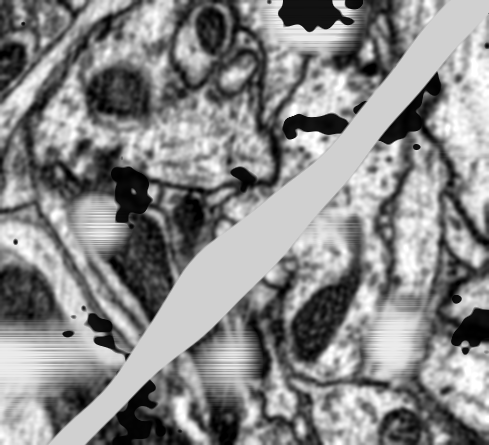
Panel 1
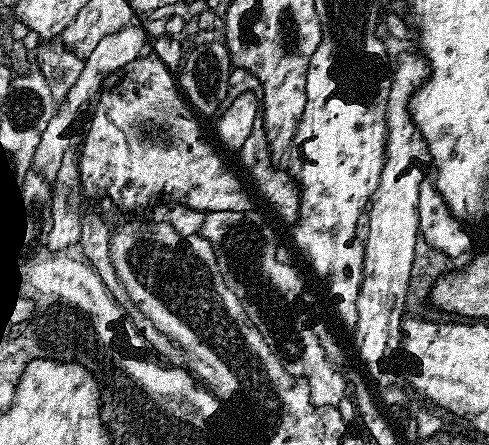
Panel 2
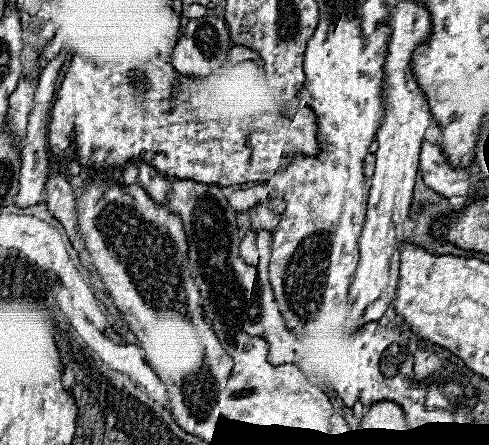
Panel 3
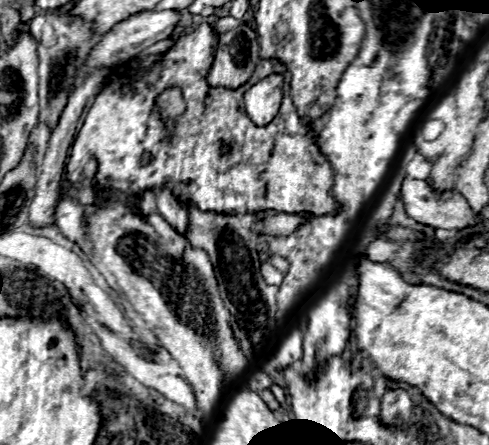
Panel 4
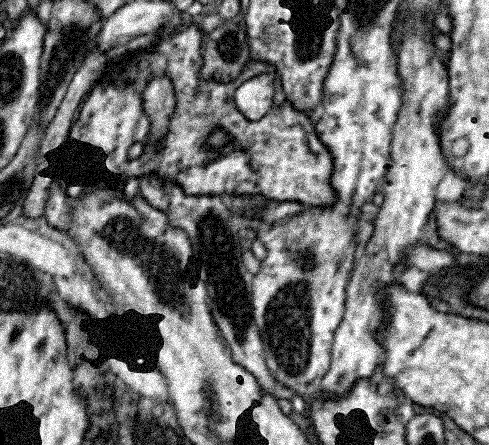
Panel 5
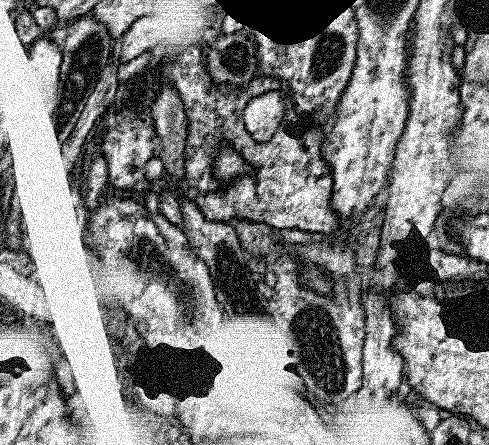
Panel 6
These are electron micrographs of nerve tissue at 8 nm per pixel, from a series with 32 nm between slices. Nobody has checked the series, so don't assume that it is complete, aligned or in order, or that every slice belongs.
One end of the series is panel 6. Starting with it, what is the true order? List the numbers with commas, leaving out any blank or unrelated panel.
6, 5, 4, 3, 2, 1

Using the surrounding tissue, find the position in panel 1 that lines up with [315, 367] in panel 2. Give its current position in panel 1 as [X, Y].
[273, 381]

